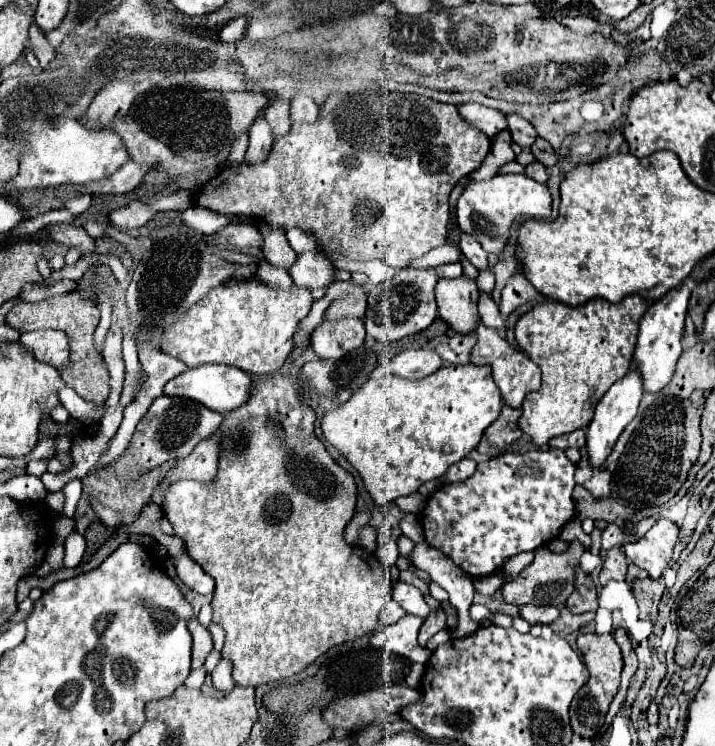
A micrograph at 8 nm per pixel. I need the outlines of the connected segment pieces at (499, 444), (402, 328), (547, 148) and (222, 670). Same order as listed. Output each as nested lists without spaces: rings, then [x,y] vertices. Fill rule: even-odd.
[[[503,406],[499,418],[485,430],[477,450],[479,454],[493,458],[499,456],[497,452],[505,450],[509,444],[513,444],[523,432],[517,428],[517,418],[521,416],[519,408],[511,408],[511,406]]]
[[[405,268],[393,276],[393,280],[383,282],[379,286],[373,286],[369,292],[369,306],[365,314],[365,330],[367,336],[379,340],[379,342],[397,342],[405,336],[413,336],[427,326],[437,316],[437,304],[435,304],[435,284],[439,276],[433,268],[427,270],[413,270]]]
[[[537,136],[537,140],[531,144],[531,152],[533,152],[535,160],[539,160],[541,164],[545,164],[547,168],[551,168],[551,166],[557,162],[555,150],[551,148],[551,144],[547,144],[547,140],[543,140],[543,138],[539,138],[539,136]]]
[[[225,658],[215,666],[215,670],[211,672],[211,680],[213,680],[213,686],[217,690],[229,692],[235,686],[235,682],[231,678],[231,670],[233,670],[233,664],[229,660],[225,660]]]

